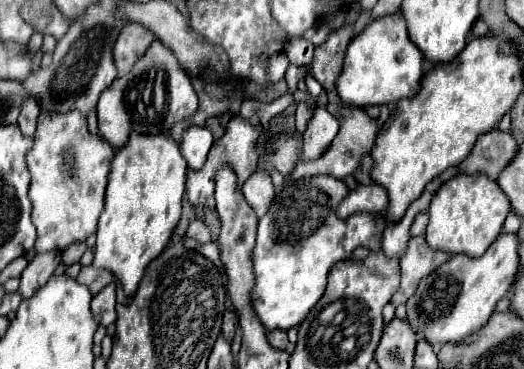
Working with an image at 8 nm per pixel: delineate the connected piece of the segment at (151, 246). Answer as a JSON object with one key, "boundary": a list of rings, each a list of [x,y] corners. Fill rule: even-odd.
{"boundary":[[[132,131],[128,143],[112,161],[92,267],[114,273],[128,297],[138,289],[146,265],[170,243],[182,213],[184,177],[186,159],[182,157],[178,143],[166,135],[140,135]]]}

